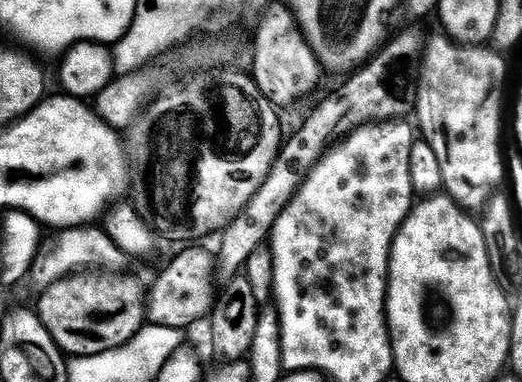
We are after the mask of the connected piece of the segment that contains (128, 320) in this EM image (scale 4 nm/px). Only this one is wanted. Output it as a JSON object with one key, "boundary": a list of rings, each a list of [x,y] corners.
{"boundary":[[[77,271],[70,276],[50,284],[42,295],[41,302],[35,305],[43,327],[55,339],[55,343],[66,355],[76,357],[97,356],[113,348],[119,348],[132,340],[147,321],[147,289],[141,286],[137,277],[128,277],[128,272]]]}

